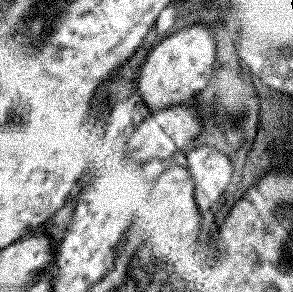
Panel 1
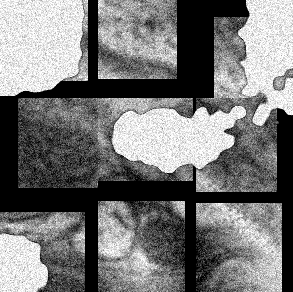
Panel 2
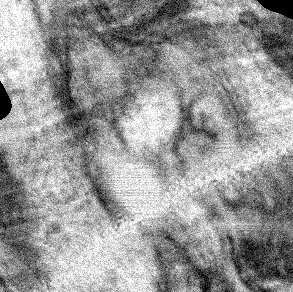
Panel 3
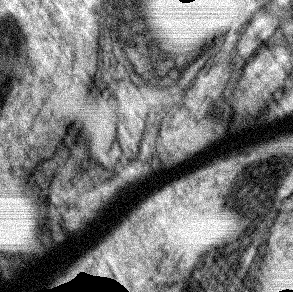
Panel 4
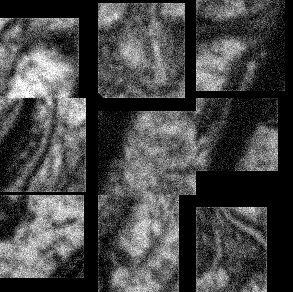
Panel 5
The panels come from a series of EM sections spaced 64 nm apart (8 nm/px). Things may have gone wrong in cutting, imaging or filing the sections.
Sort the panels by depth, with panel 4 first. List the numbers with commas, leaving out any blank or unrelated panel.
4, 3, 1, 2, 5

